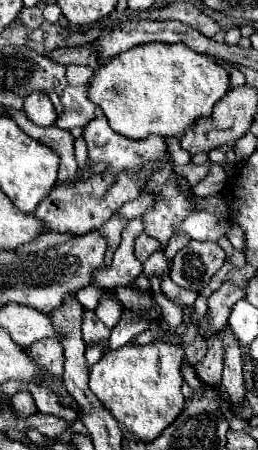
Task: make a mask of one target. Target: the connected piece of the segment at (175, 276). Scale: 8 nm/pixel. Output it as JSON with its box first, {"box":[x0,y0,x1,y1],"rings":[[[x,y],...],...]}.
{"box":[171,240,225,292],"rings":[[[189,240],[173,258],[171,280],[193,292],[201,292],[223,262],[225,252],[217,242]]]}

